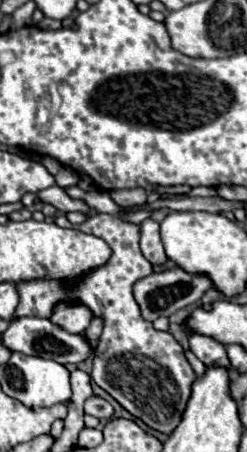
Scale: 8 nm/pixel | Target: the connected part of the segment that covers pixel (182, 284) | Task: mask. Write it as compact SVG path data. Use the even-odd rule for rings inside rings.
M172 267L172 269L164 269L160 273L152 273L146 279L140 279L134 285L134 295L138 299L138 305L142 307L142 317L148 321L154 321L156 317L168 317L174 311L196 303L208 289L212 289L212 281L206 275L198 275L198 273L186 273L182 267Z

